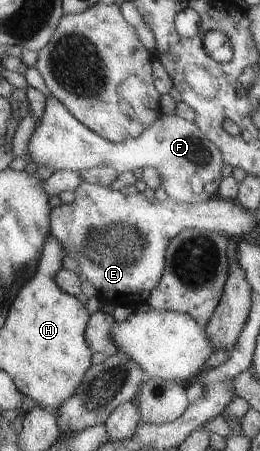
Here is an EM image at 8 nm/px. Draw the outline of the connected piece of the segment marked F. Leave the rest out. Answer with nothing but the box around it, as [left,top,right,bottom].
[28,95,223,205]

